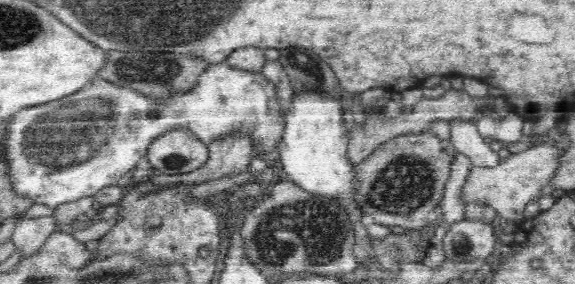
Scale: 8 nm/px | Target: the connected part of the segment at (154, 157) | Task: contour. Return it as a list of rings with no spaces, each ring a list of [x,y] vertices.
[[[187,128],[162,133],[150,143],[148,152],[149,164],[165,176],[189,173],[209,159],[208,144]]]

